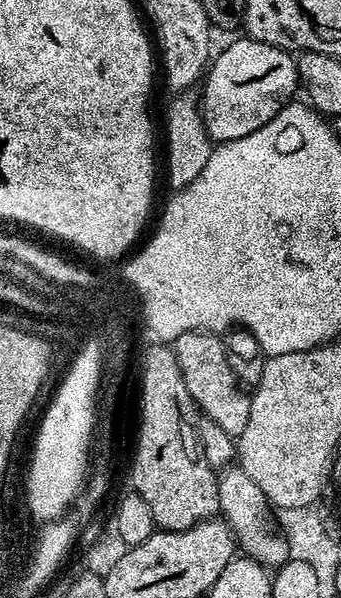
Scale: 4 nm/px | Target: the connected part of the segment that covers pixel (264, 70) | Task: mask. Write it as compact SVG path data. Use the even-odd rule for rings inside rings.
M241 39L232 41L213 57L201 85L202 121L211 141L218 144L244 138L244 134L252 134L272 122L281 108L295 99L294 91L300 88L297 63L287 49Z

